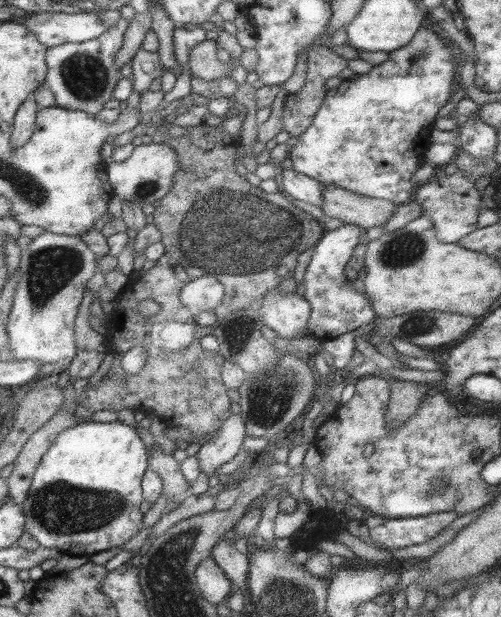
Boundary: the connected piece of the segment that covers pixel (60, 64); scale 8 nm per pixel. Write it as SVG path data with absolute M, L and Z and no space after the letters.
M120 18L114 27L94 39L46 48L47 71L43 85L52 92L56 107L78 110L94 116L113 98L114 85L120 77L119 68L114 66L114 55L122 47L123 34L128 24L128 20Z

